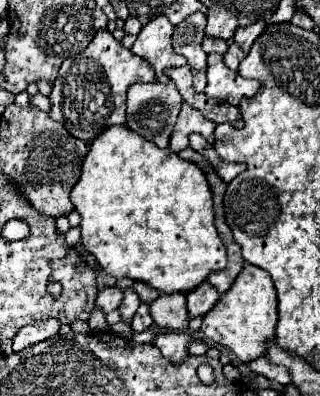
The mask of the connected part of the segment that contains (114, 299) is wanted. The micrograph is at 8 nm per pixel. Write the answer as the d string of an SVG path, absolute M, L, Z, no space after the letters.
M104 288L104 290L100 290L100 294L98 294L96 306L98 306L102 312L108 314L108 312L112 312L112 310L116 310L116 308L120 306L122 298L124 298L124 294L122 294L120 288Z

